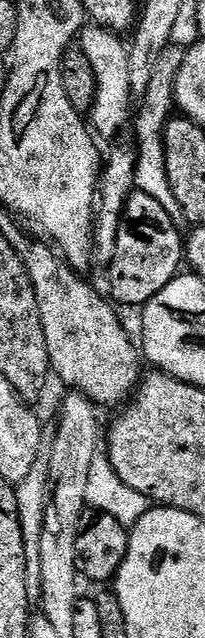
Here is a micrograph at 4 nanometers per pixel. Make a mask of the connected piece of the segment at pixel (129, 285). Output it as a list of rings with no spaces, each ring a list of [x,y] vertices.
[[[138,190],[134,191],[127,201],[129,237],[125,240],[125,253],[122,254],[121,262],[115,268],[113,278],[112,299],[118,305],[148,304],[151,298],[155,298],[172,280],[177,279],[186,263],[186,237],[184,235],[181,237],[172,214],[160,204],[161,202],[158,197],[149,196]]]

